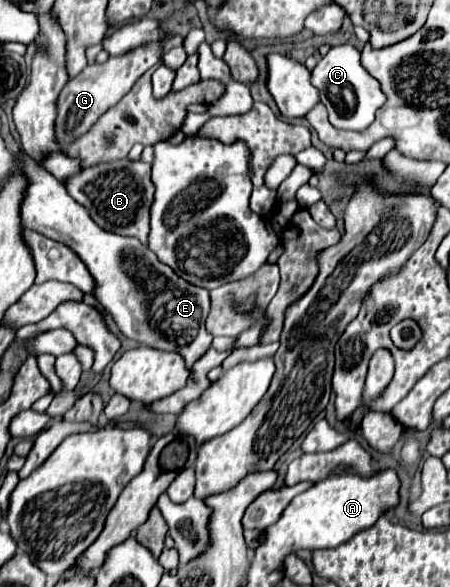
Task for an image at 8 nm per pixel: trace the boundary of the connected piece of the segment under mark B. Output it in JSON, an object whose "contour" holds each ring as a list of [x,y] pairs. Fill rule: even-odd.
{"contour":[[[129,159],[113,161],[107,165],[95,165],[71,177],[71,181],[67,181],[67,191],[77,203],[81,203],[89,211],[91,219],[95,219],[97,225],[103,227],[105,231],[117,235],[131,235],[137,237],[141,243],[147,243],[149,207],[153,203],[153,191],[155,191],[147,167],[149,165],[141,161],[129,161]]]}

